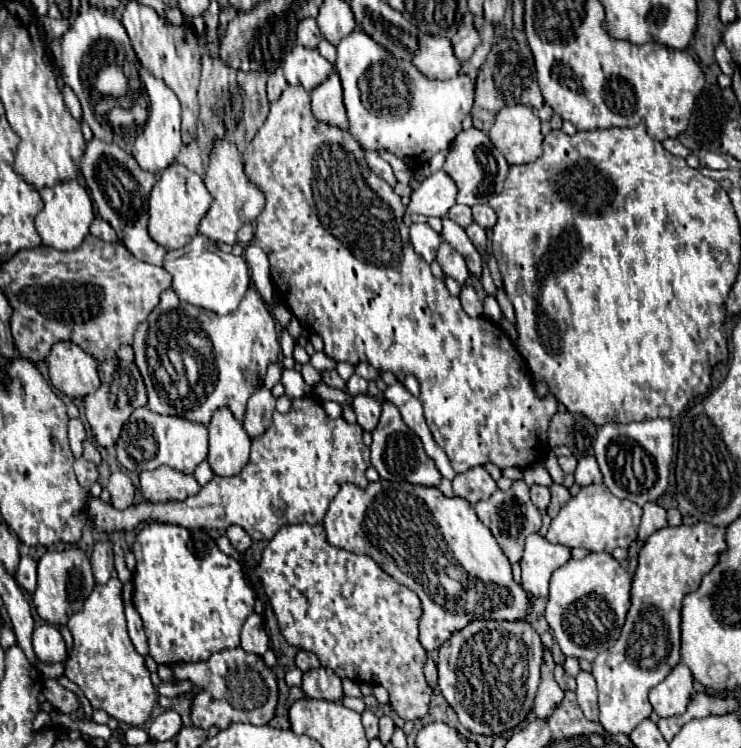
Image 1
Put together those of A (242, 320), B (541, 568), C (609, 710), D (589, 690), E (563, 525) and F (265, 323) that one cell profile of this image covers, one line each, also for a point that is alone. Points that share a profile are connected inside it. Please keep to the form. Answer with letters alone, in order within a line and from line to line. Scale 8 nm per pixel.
A F
B
C
D
E

